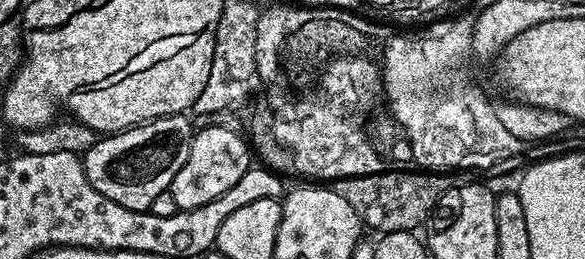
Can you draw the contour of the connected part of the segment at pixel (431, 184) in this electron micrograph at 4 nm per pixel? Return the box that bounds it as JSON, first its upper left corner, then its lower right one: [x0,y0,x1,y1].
[332,170,450,233]

